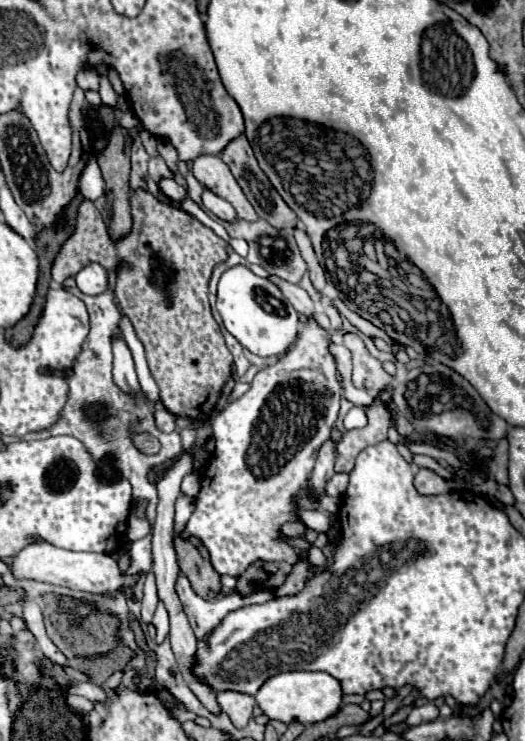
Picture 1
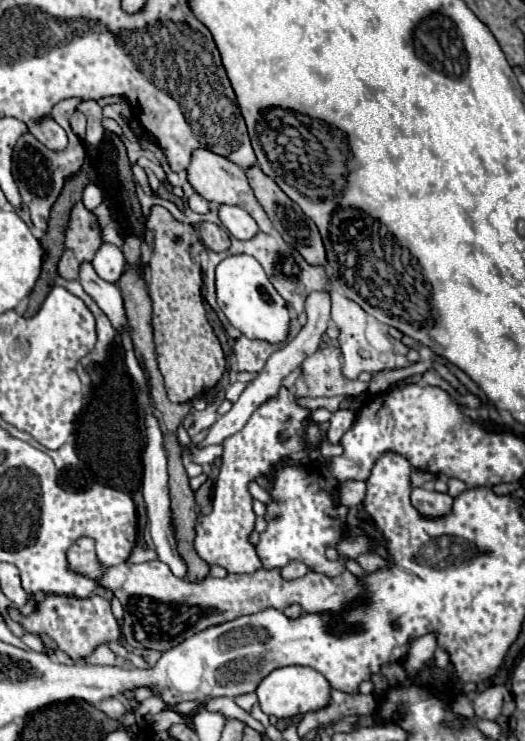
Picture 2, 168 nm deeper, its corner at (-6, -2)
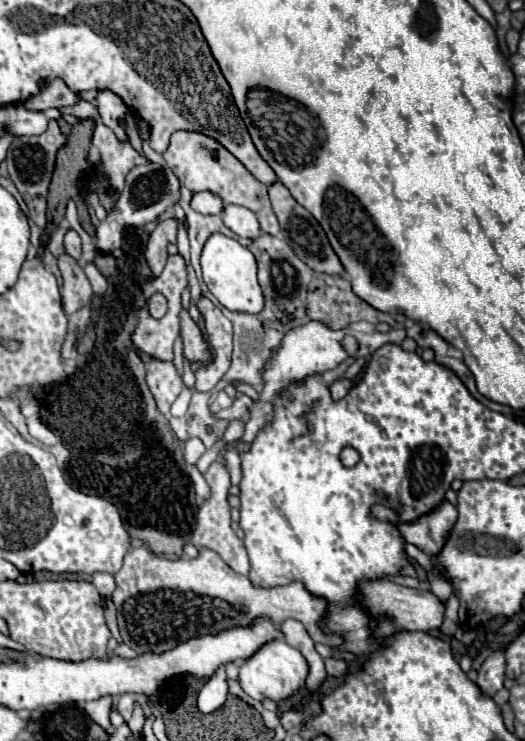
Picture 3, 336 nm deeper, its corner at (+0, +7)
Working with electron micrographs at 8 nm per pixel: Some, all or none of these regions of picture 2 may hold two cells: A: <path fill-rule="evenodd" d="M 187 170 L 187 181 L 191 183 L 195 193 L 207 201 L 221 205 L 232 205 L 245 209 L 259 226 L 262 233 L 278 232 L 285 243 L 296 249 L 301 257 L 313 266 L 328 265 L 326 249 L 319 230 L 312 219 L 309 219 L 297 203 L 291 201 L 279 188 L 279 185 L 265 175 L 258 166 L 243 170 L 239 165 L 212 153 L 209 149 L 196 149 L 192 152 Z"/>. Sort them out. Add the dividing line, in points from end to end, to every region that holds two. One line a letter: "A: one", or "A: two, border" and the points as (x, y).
A: two, border (246, 170), (246, 177), (254, 196), (275, 230)

